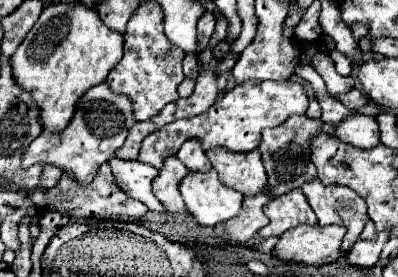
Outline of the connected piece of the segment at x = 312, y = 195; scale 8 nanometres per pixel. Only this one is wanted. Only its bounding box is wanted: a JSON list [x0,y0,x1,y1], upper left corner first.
[301,180,369,254]

